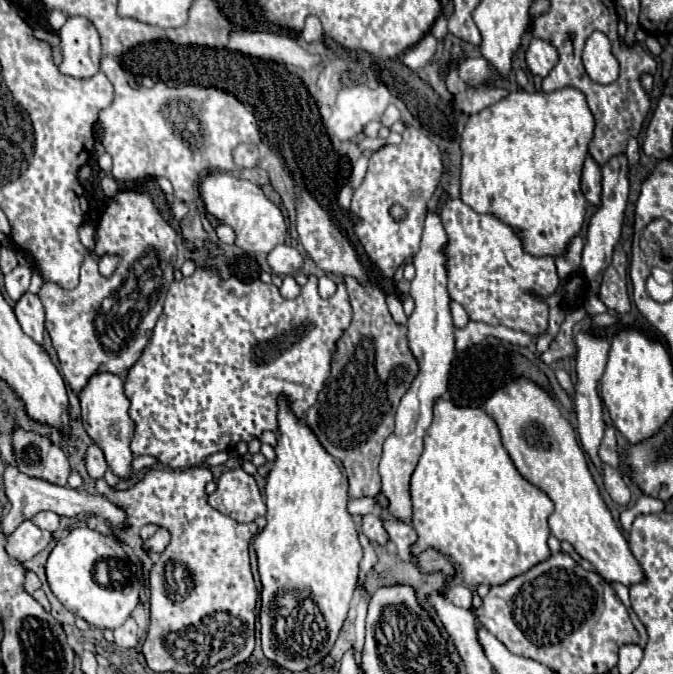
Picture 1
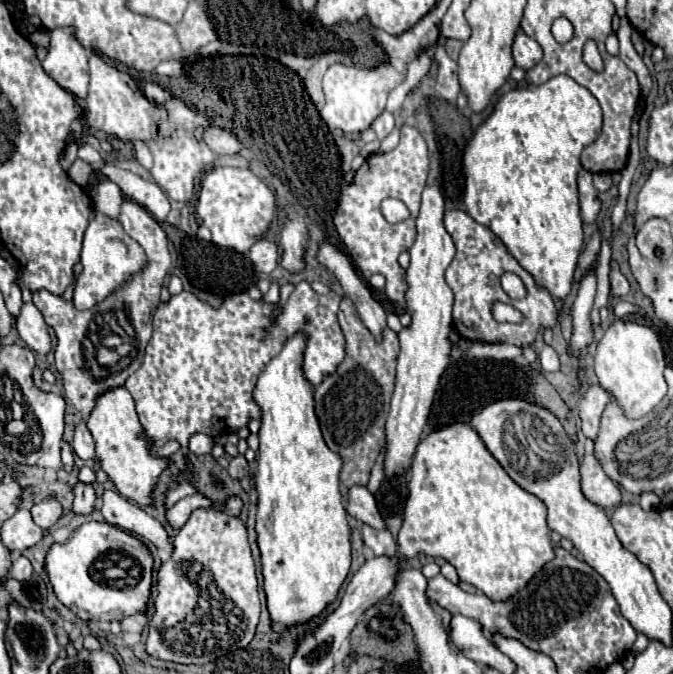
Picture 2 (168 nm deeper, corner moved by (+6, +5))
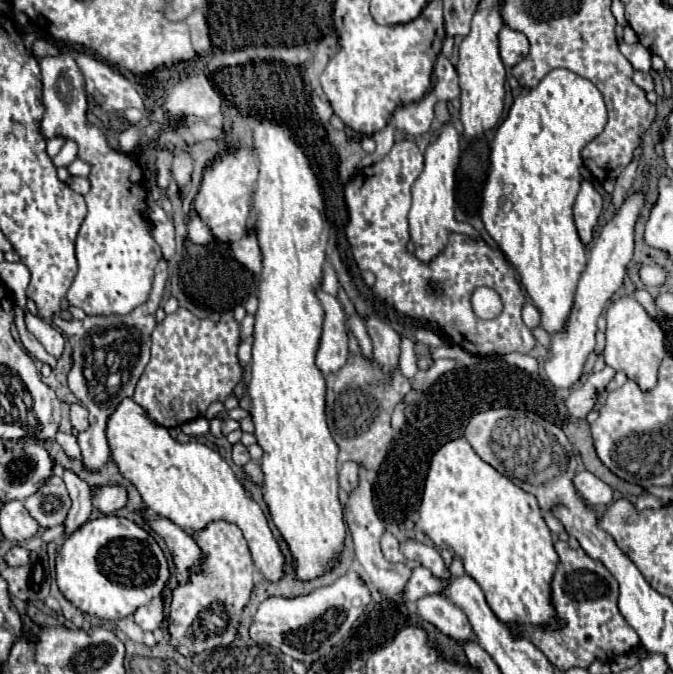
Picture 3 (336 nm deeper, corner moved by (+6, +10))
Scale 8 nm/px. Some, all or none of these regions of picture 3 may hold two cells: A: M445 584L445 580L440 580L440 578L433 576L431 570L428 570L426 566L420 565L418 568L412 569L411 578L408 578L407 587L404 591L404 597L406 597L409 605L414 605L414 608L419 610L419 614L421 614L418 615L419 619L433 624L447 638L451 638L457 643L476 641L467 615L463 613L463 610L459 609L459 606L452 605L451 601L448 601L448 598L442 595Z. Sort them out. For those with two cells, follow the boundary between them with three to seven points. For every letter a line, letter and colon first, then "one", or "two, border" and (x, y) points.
A: two, border (441, 595), (439, 593), (427, 594), (413, 604)

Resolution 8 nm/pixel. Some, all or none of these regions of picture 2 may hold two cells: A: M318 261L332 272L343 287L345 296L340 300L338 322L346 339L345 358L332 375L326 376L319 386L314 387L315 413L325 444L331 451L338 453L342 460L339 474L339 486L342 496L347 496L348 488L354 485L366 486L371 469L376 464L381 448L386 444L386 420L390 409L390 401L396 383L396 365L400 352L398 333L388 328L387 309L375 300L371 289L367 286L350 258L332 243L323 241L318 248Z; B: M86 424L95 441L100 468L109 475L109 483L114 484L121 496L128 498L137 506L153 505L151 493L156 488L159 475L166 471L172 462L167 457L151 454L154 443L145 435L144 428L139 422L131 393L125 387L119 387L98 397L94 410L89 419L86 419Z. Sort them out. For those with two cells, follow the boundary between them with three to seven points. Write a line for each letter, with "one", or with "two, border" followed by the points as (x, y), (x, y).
A: two, border (345, 296), (352, 302), (362, 324), (377, 342), (381, 341), (382, 332), (387, 328)
B: one

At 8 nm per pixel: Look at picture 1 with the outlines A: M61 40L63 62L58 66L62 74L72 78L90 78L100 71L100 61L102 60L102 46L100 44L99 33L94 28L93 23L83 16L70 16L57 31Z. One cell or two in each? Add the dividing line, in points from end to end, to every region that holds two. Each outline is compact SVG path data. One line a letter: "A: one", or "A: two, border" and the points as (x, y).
A: one

